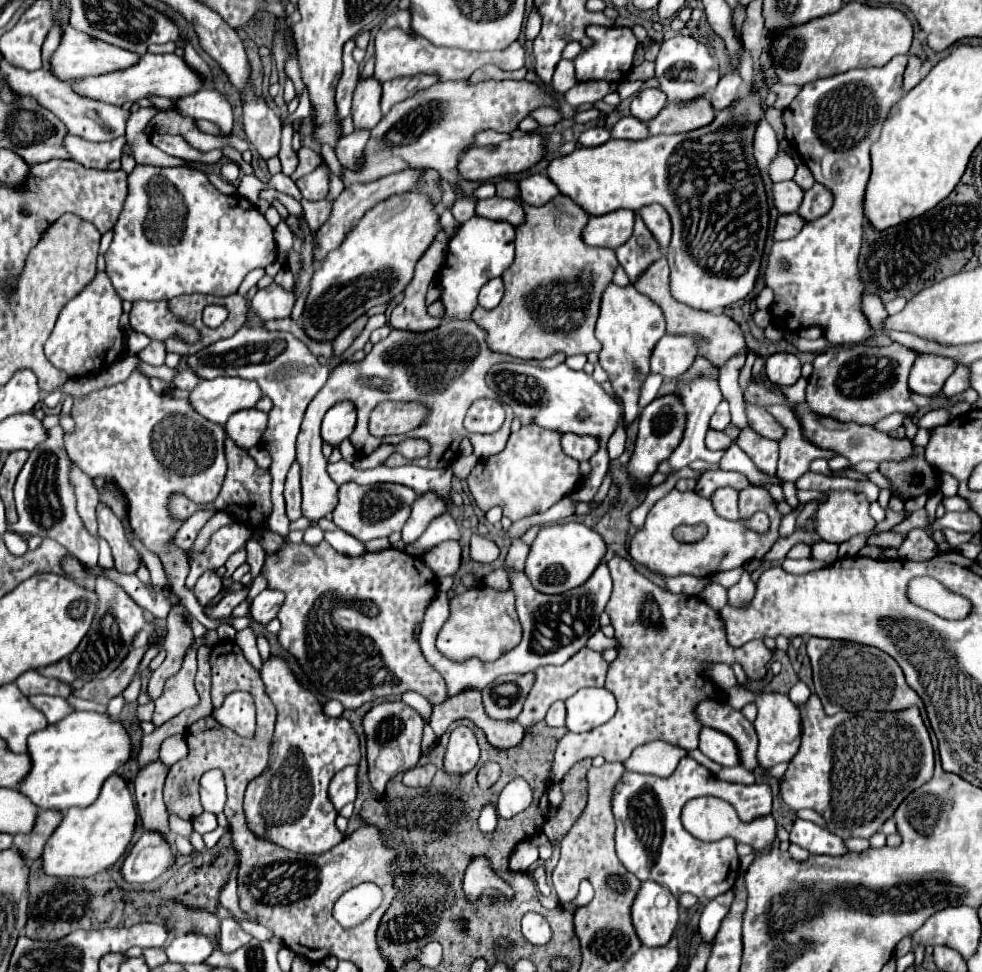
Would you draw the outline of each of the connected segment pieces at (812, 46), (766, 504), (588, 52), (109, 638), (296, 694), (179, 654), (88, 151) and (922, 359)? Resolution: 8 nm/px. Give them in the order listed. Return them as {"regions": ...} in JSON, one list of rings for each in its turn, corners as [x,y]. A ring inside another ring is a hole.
{"regions":[[[[849,2],[839,12],[827,18],[815,18],[799,30],[787,30],[783,42],[779,42],[779,66],[775,72],[783,84],[805,86],[823,76],[827,64],[835,62],[835,74],[851,68],[869,68],[887,64],[897,54],[907,54],[913,40],[911,20],[893,6],[868,6],[861,2]]],[[[747,486],[739,492],[739,514],[741,518],[751,516],[753,512],[765,512],[771,518],[771,528],[763,536],[755,536],[751,532],[745,532],[741,528],[741,522],[731,522],[721,518],[711,502],[707,498],[699,498],[695,491],[680,492],[673,488],[667,495],[655,502],[655,505],[645,520],[645,526],[641,532],[637,532],[631,540],[629,554],[635,562],[647,566],[651,572],[657,572],[659,576],[681,576],[681,574],[693,574],[711,578],[723,570],[739,568],[747,564],[753,558],[763,558],[771,546],[777,542],[777,530],[781,522],[781,512],[777,508],[777,502],[763,486]],[[705,524],[707,536],[701,542],[677,542],[673,538],[673,530],[680,525]],[[659,546],[659,548],[657,548]],[[663,546],[663,548],[661,548]]],[[[589,26],[587,38],[591,38],[593,44],[589,48],[583,48],[579,52],[579,56],[573,60],[577,80],[579,82],[605,80],[611,84],[625,80],[633,68],[633,56],[635,56],[635,48],[637,48],[637,38],[633,36],[633,32],[627,26],[623,26],[623,28],[619,28],[619,26],[613,26],[613,28]]],[[[99,578],[95,592],[99,594],[99,606],[97,606],[97,614],[93,618],[93,624],[91,624],[87,636],[77,646],[77,650],[69,656],[75,676],[83,682],[107,678],[107,674],[111,674],[129,654],[129,650],[133,646],[133,638],[147,626],[143,608],[137,606],[125,594],[125,590],[121,590],[113,582],[107,582],[107,578]]],[[[269,658],[261,668],[261,678],[265,682],[265,694],[277,708],[277,724],[269,746],[269,766],[261,776],[257,776],[245,792],[245,812],[247,824],[257,834],[269,838],[271,842],[289,848],[299,854],[325,854],[333,846],[343,840],[343,834],[335,828],[337,812],[331,808],[327,798],[327,786],[331,778],[345,768],[347,764],[355,764],[361,758],[359,752],[359,738],[351,724],[345,718],[329,718],[321,710],[321,702],[317,700],[316,693],[308,687],[297,682],[289,664],[283,658]]],[[[179,600],[167,616],[167,636],[165,636],[165,642],[163,642],[163,646],[167,650],[167,658],[151,674],[151,680],[149,680],[151,700],[157,700],[159,694],[163,692],[165,680],[181,670],[183,658],[185,658],[187,650],[193,646],[193,642],[195,642],[195,636],[191,632],[191,616]]],[[[69,132],[63,138],[63,146],[69,152],[71,160],[93,170],[119,170],[125,142],[125,136],[107,142],[89,142]]],[[[917,354],[909,374],[909,388],[921,396],[937,394],[955,368],[957,368],[957,362],[949,356]]]]}

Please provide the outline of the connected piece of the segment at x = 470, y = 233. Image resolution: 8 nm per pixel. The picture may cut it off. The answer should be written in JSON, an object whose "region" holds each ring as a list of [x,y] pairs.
{"region":[[[473,216],[467,220],[455,238],[449,242],[449,254],[447,254],[447,268],[441,268],[439,272],[439,284],[443,288],[441,300],[445,304],[445,316],[447,318],[469,318],[473,308],[477,306],[479,290],[485,282],[491,278],[501,276],[511,264],[515,256],[515,226],[503,220],[489,220],[483,216]]]}

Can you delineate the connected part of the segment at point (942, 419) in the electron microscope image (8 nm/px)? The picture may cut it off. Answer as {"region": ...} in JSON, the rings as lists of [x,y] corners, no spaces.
{"region":[[[942,408],[939,410],[933,410],[931,412],[926,413],[919,421],[919,428],[931,429],[935,426],[941,426],[943,424],[947,424],[951,420],[950,414],[943,410]]]}

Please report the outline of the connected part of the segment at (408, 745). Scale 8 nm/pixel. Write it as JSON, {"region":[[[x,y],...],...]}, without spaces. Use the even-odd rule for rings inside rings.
{"region":[[[401,700],[393,702],[381,702],[375,704],[363,718],[363,730],[365,730],[365,742],[367,742],[367,776],[375,792],[383,794],[385,784],[407,770],[411,770],[421,752],[421,734],[423,734],[423,722],[419,714],[403,704]]]}

